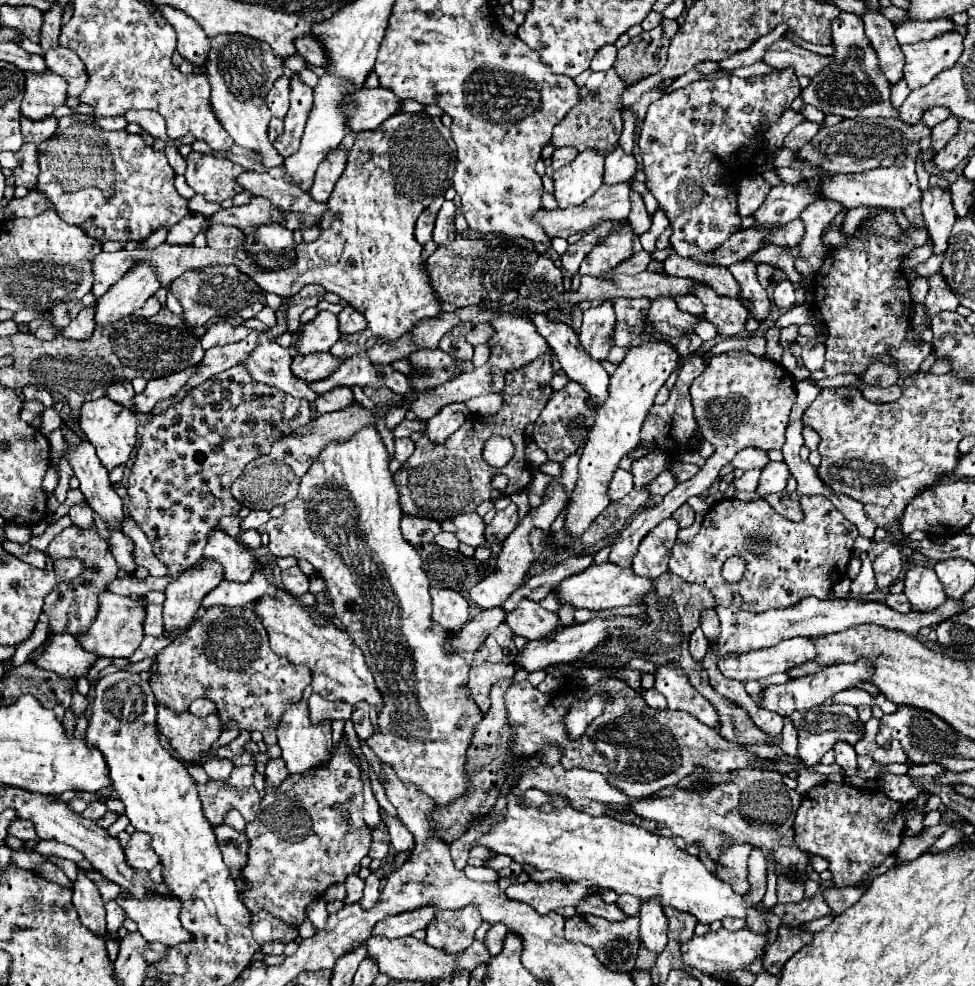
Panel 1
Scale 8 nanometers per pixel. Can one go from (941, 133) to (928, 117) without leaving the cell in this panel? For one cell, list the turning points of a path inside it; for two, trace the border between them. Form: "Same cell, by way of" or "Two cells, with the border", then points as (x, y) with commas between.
Two cells, with the border (931, 129), (934, 128), (937, 124), (944, 122), (945, 120), (947, 120), (947, 118), (949, 118), (949, 116), (952, 115)

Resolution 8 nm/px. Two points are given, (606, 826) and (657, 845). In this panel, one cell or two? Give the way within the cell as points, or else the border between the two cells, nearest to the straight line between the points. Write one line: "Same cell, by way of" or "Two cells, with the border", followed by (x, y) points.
Same cell, by way of (628, 838)

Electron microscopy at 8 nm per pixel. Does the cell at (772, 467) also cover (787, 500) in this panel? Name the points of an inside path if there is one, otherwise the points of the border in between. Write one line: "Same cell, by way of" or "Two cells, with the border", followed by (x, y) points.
Two cells, with the border (757, 496), (783, 492), (783, 490), (787, 487), (788, 481), (792, 477)

